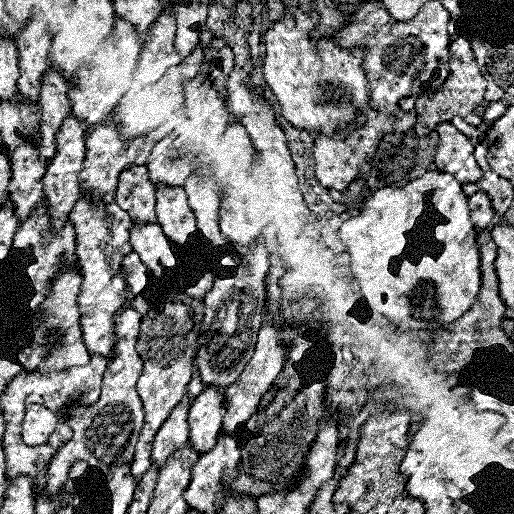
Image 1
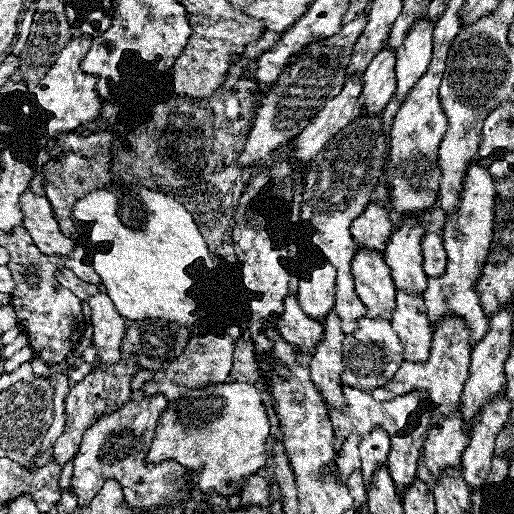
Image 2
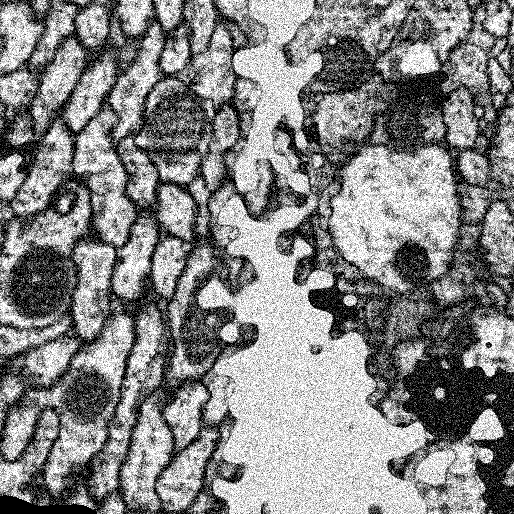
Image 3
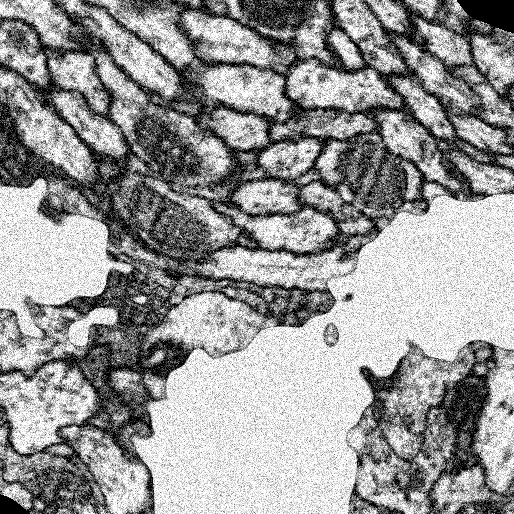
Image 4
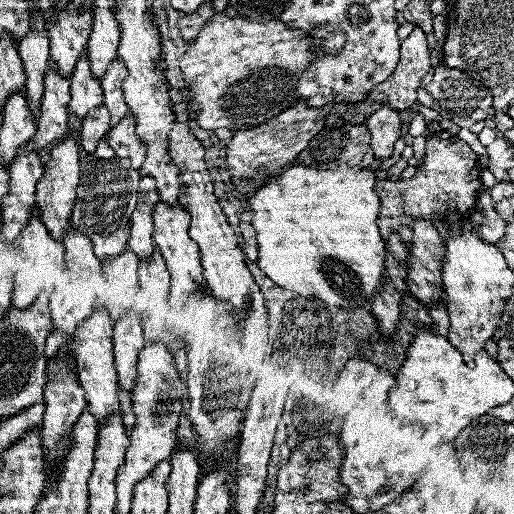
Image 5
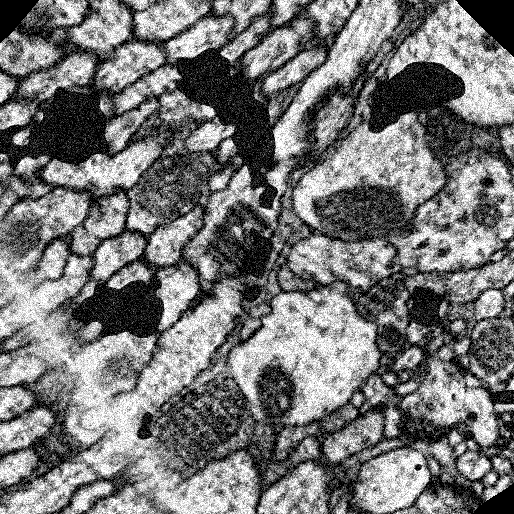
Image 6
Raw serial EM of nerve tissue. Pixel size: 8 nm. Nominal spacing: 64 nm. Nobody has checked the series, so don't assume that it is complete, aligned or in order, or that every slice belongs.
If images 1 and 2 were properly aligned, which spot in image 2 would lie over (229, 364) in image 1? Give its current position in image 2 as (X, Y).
(347, 146)

